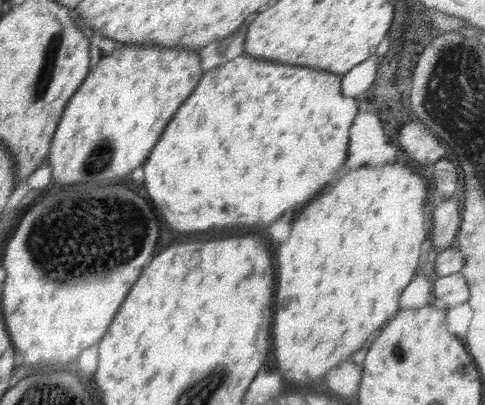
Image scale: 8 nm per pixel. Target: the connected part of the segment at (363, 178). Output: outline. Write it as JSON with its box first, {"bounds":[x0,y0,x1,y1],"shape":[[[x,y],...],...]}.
{"bounds":[272,162,430,388],"shape":[[[386,162],[384,166],[374,166],[374,168],[361,166],[356,170],[345,169],[342,176],[344,176],[344,180],[338,178],[338,182],[334,186],[326,188],[314,202],[310,202],[304,208],[304,212],[298,216],[298,220],[290,228],[292,230],[290,238],[278,248],[278,254],[276,254],[278,288],[276,288],[274,300],[278,300],[278,322],[276,322],[276,316],[274,316],[274,330],[272,330],[274,336],[276,336],[276,340],[272,340],[272,344],[274,344],[274,358],[276,358],[278,372],[290,384],[292,384],[292,378],[294,378],[294,386],[296,388],[298,386],[304,388],[306,384],[322,382],[322,378],[328,374],[328,370],[332,370],[340,362],[348,360],[350,354],[354,354],[356,350],[360,350],[366,344],[366,340],[374,334],[374,330],[378,330],[382,324],[386,324],[390,318],[393,318],[399,312],[400,295],[418,272],[420,246],[422,246],[422,242],[430,237],[430,230],[424,229],[424,223],[427,221],[424,217],[424,212],[422,212],[422,206],[426,202],[426,192],[428,192],[428,181],[412,172],[409,166],[402,166],[402,164],[397,162]]]}

